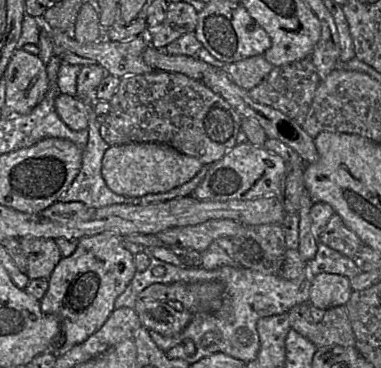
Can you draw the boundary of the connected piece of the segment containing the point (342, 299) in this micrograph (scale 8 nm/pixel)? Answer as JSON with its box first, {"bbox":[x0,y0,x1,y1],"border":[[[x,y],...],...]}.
{"bbox":[308,273,352,310],"border":[[[321,273],[312,281],[308,302],[315,308],[328,310],[345,306],[352,292],[349,278],[342,275]]]}

